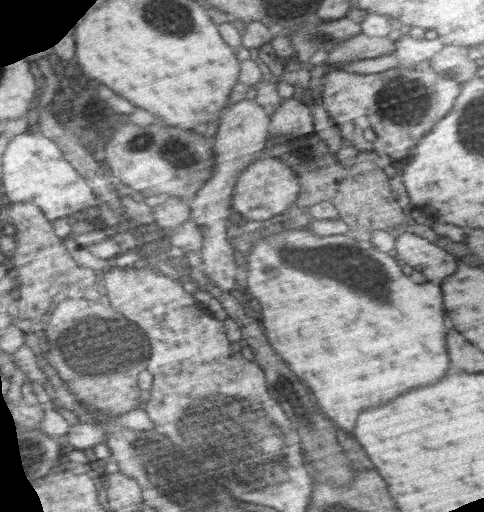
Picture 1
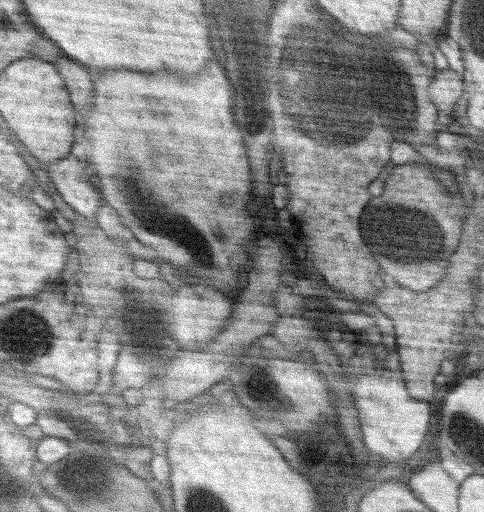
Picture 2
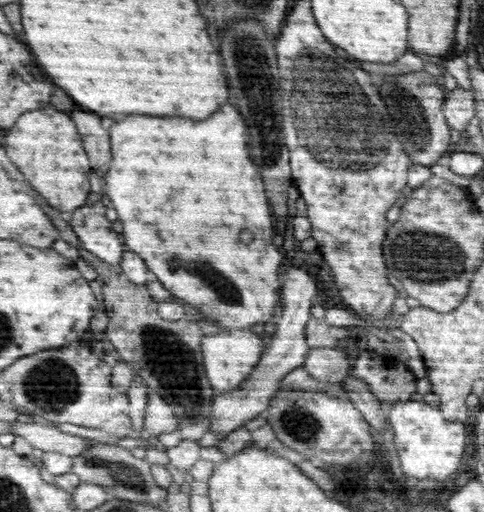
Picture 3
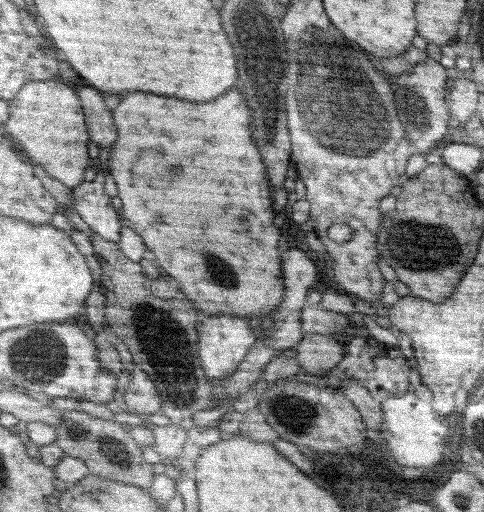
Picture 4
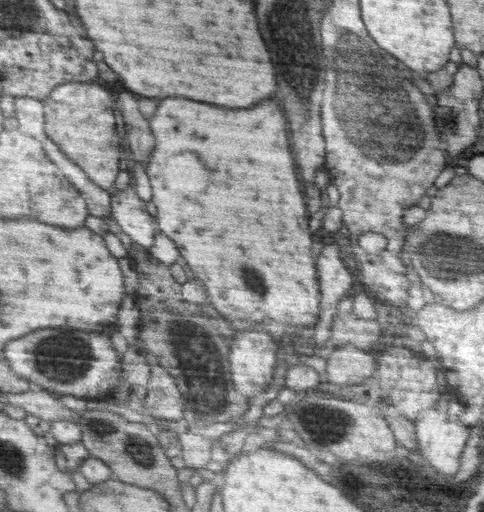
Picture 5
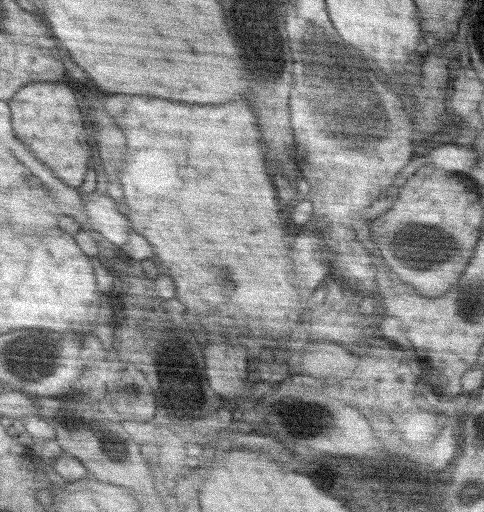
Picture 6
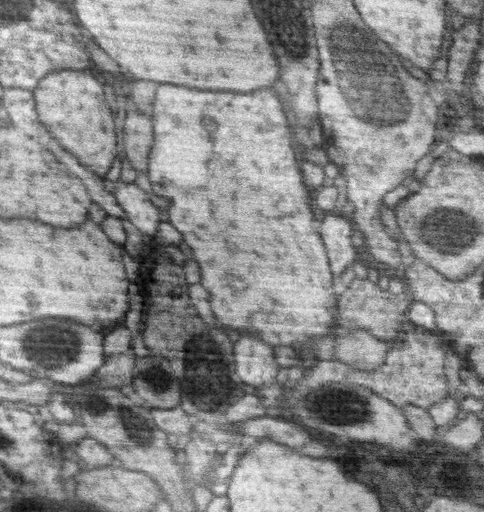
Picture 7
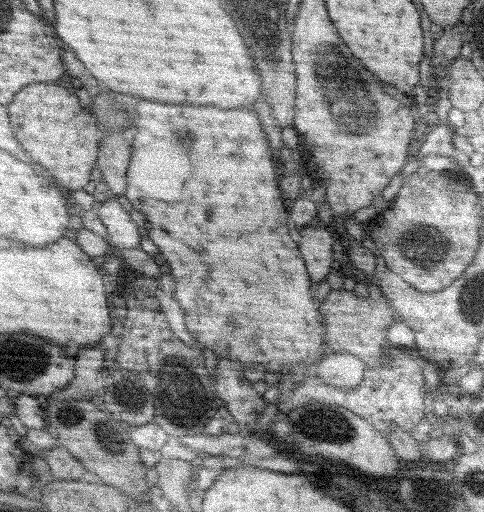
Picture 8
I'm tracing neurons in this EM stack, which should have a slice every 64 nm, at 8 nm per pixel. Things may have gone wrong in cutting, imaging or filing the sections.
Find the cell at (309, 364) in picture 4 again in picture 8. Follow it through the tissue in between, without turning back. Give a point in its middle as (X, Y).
(345, 371)

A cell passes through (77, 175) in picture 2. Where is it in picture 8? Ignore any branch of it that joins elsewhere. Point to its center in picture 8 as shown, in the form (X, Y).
(125, 233)

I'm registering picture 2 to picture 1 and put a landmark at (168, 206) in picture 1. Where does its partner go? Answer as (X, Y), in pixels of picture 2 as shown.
(286, 335)

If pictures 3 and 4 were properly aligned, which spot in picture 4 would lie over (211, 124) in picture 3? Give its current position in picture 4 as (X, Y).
(212, 104)

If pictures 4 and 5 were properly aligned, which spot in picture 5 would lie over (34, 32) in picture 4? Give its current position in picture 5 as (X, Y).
(70, 33)

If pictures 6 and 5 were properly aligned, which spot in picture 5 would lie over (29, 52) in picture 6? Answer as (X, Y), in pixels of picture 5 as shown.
(64, 52)

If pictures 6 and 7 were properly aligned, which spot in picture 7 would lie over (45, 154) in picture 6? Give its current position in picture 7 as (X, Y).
(70, 141)

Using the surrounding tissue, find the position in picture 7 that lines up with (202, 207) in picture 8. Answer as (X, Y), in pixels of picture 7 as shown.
(227, 193)

